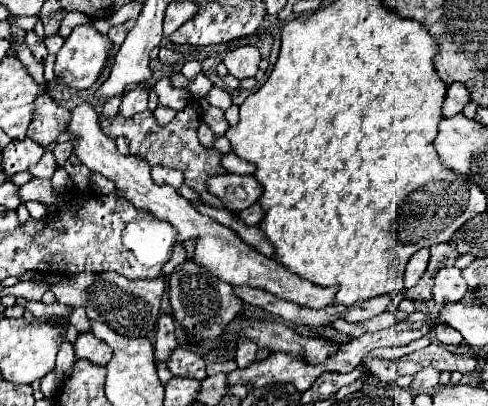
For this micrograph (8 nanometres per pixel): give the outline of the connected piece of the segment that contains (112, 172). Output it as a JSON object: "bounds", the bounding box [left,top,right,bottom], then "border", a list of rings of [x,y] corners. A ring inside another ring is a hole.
{"bounds":[66,102,336,308],"border":[[[82,102],[80,106],[76,106],[72,110],[72,118],[70,118],[68,126],[66,126],[66,132],[72,134],[72,140],[70,140],[74,144],[72,154],[78,156],[78,160],[84,166],[88,166],[92,172],[98,172],[98,174],[106,176],[110,182],[114,182],[116,192],[122,194],[128,202],[132,202],[136,208],[148,210],[158,220],[170,222],[176,228],[176,232],[178,232],[176,234],[176,242],[178,244],[194,240],[196,246],[194,246],[192,262],[204,266],[212,276],[216,276],[222,282],[228,282],[232,286],[252,286],[252,288],[268,290],[268,292],[272,292],[278,298],[296,302],[296,304],[306,306],[306,308],[324,308],[324,306],[334,302],[336,288],[320,288],[320,286],[300,278],[298,274],[294,274],[288,268],[284,268],[278,260],[272,260],[272,258],[256,252],[246,242],[242,242],[240,236],[232,228],[216,222],[210,216],[200,214],[192,206],[192,202],[182,198],[176,190],[172,190],[172,186],[154,184],[152,178],[150,178],[148,162],[144,162],[144,158],[140,158],[140,156],[124,156],[124,154],[120,154],[116,144],[114,144],[114,140],[108,138],[102,132],[98,114],[94,112],[94,108],[90,104]]]}

